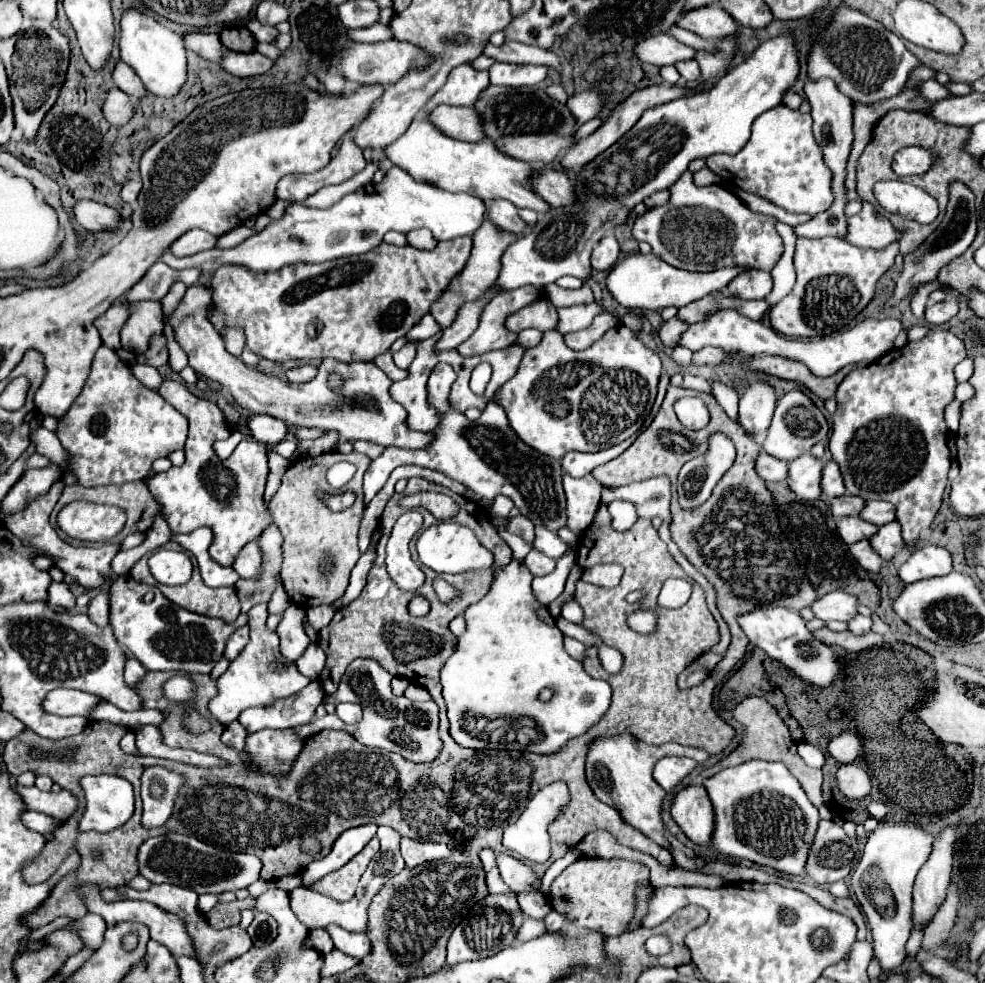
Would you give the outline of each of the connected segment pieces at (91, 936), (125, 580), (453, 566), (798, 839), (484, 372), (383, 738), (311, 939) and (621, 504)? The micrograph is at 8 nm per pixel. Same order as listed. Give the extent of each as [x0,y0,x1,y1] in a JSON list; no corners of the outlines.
[[65,914,107,950],[109,574,247,674],[417,522,495,574],[705,760,819,874],[469,363,491,394],[319,660,441,762],[307,928,333,954],[609,500,637,530]]

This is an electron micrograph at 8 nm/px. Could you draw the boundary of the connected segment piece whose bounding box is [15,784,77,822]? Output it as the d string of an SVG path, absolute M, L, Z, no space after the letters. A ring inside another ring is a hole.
M15 786L21 802L25 804L27 810L35 810L35 812L43 812L47 816L53 816L57 818L59 822L67 820L75 808L77 808L77 800L68 790L61 790L58 793L52 791L41 791L41 790L27 790L23 786Z

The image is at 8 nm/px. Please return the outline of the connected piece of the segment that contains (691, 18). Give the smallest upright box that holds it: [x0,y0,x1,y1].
[675,4,737,40]

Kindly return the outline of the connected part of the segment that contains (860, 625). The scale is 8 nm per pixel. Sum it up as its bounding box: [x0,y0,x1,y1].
[849,614,872,636]

